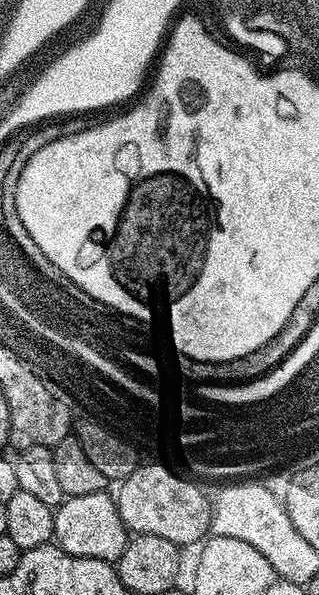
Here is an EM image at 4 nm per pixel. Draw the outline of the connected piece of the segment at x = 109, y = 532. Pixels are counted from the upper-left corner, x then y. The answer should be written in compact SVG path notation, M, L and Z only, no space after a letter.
M107 491L67 497L55 509L55 514L54 540L66 554L74 554L78 558L98 558L99 560L115 562L120 559L122 550L126 550L130 533L118 514L115 499Z

